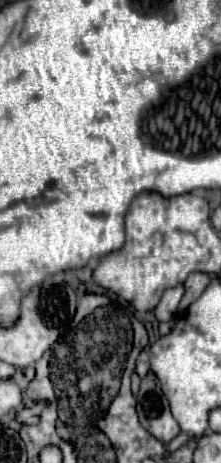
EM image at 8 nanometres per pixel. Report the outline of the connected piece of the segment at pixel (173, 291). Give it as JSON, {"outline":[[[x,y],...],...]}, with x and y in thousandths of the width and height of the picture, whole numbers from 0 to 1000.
{"outline":[[[801,616],[801,620],[774,620],[738,633],[719,659],[701,663],[701,685],[710,693],[774,693],[792,685],[792,672],[801,672],[801,659],[828,641],[828,616]]]}

